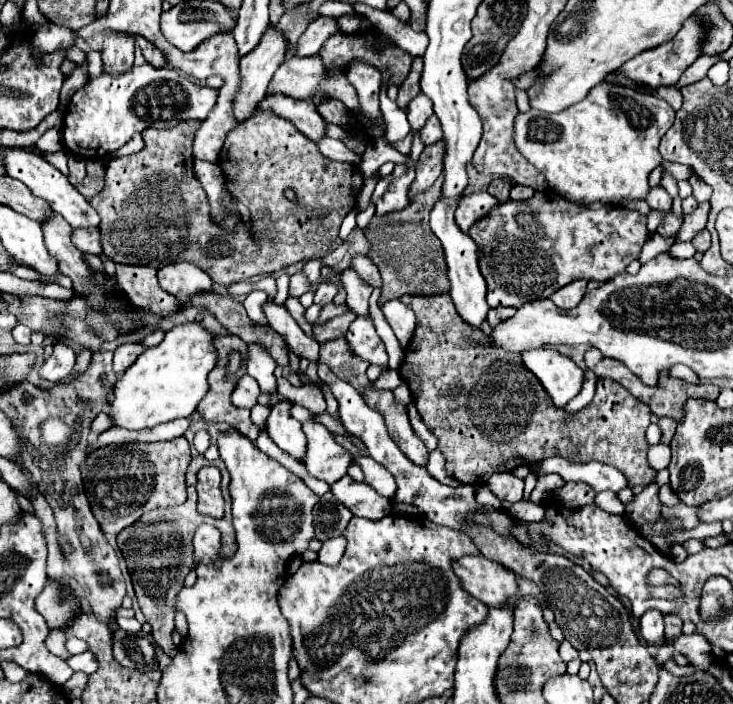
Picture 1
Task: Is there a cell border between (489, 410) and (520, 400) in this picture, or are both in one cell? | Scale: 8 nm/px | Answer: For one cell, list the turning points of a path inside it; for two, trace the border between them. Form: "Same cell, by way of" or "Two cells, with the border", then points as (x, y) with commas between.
Same cell, by way of (504, 403)

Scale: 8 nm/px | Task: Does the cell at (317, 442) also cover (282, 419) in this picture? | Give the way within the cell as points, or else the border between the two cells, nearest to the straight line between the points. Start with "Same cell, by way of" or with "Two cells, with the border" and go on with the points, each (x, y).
Two cells, with the border (293, 405), (291, 409), (292, 416), (299, 420), (299, 423), (302, 423), (302, 428), (307, 438), (307, 450), (299, 461)

